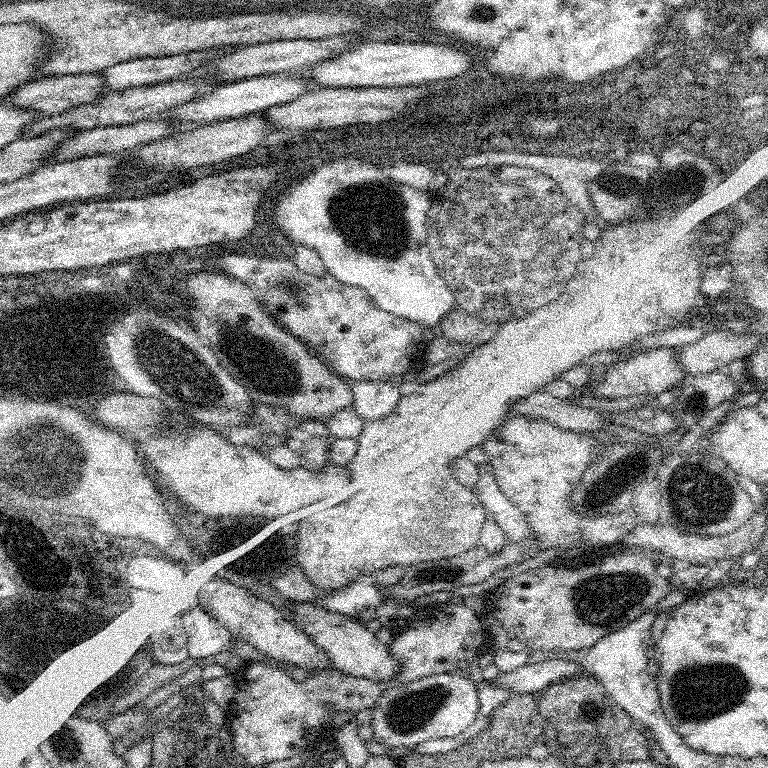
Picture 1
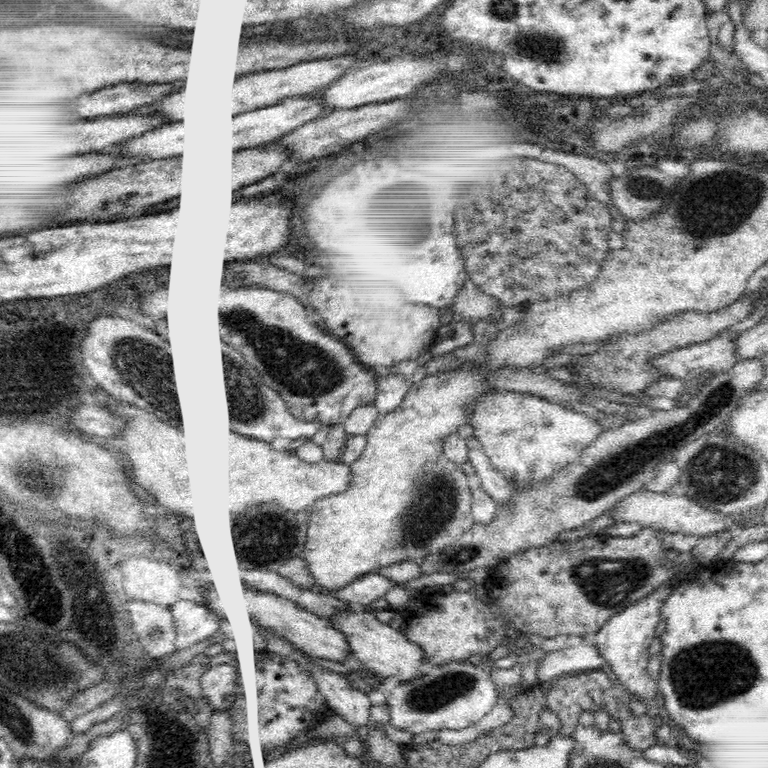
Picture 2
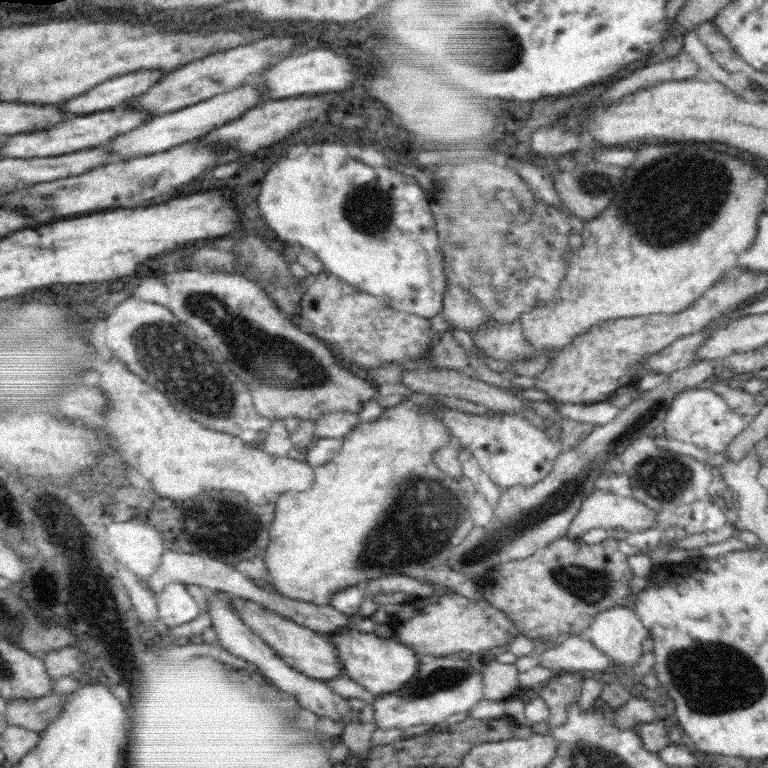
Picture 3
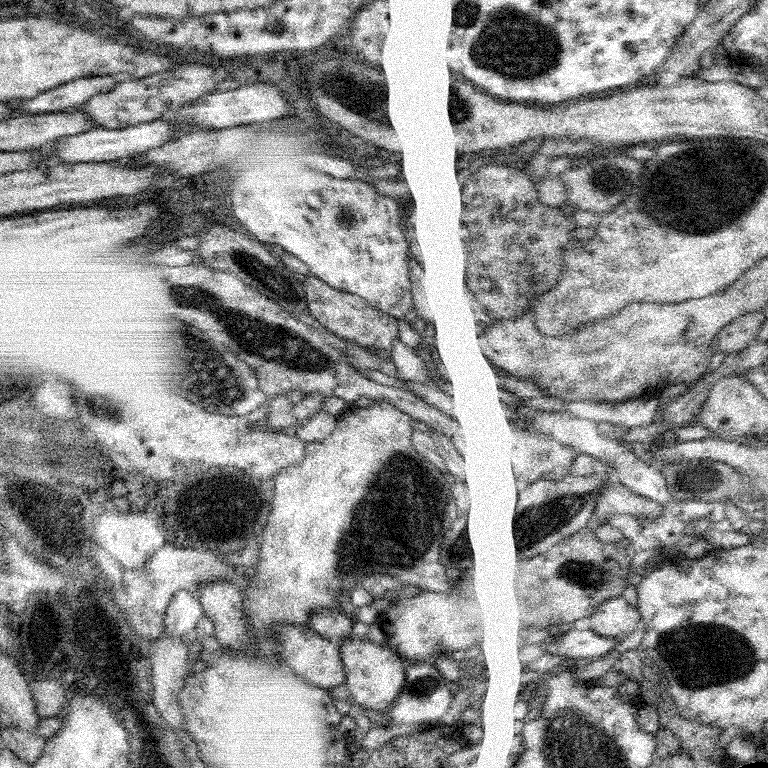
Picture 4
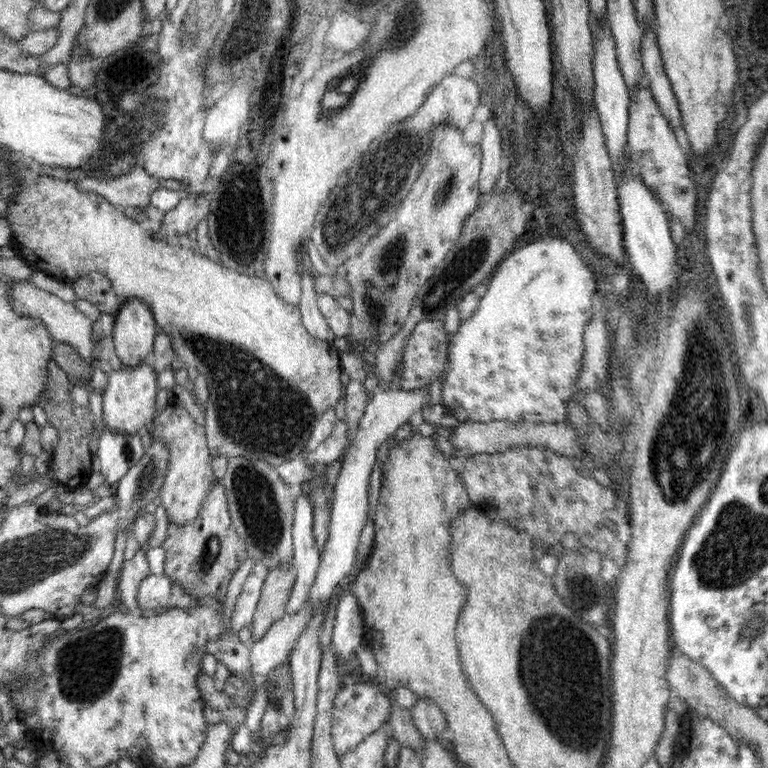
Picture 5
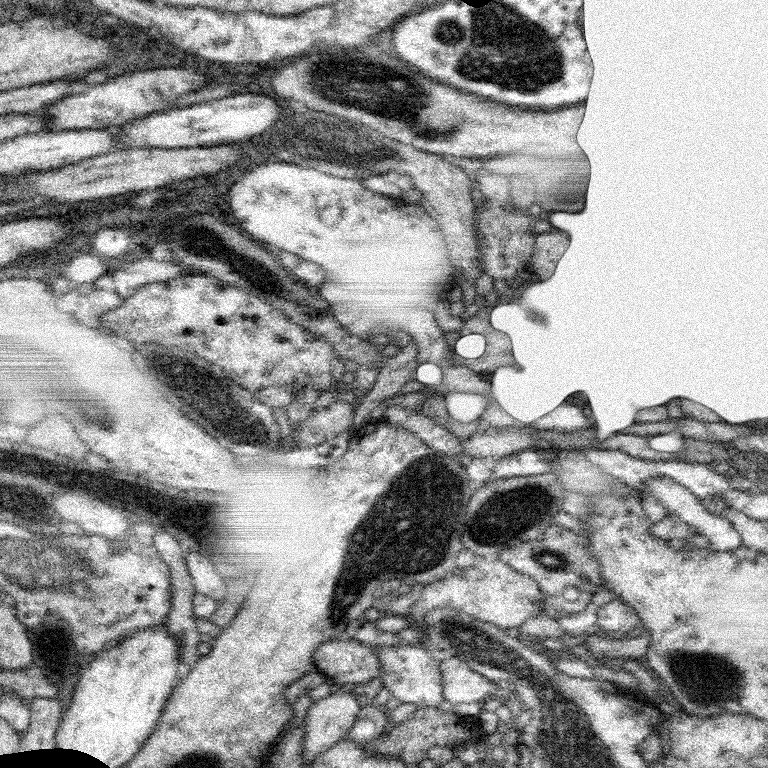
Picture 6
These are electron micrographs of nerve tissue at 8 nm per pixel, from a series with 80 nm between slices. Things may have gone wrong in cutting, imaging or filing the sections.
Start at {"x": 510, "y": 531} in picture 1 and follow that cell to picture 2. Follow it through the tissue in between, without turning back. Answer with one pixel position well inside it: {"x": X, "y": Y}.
{"x": 491, "y": 480}

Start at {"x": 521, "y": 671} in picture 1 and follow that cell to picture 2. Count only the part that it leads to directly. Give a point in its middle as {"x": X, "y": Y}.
{"x": 578, "y": 657}

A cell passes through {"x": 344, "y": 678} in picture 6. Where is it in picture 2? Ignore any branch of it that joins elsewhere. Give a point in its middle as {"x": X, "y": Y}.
{"x": 318, "y": 636}

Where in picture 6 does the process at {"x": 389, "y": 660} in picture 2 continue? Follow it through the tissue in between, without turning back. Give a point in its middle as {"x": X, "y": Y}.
{"x": 414, "y": 677}

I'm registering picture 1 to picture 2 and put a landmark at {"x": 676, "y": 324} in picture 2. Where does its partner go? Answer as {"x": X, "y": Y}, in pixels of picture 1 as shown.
{"x": 640, "y": 328}

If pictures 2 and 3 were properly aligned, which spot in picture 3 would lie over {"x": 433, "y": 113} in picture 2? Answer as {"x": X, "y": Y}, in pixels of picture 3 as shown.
{"x": 391, "y": 108}

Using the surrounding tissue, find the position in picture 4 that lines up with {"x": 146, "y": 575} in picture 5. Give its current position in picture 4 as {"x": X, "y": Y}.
{"x": 594, "y": 628}

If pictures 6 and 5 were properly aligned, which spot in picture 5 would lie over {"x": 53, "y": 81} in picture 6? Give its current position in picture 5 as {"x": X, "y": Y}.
{"x": 667, "y": 70}

